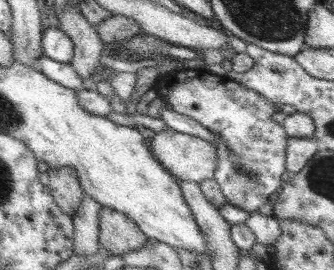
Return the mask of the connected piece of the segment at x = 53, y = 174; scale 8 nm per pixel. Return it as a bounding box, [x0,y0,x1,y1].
[47,167,85,215]

